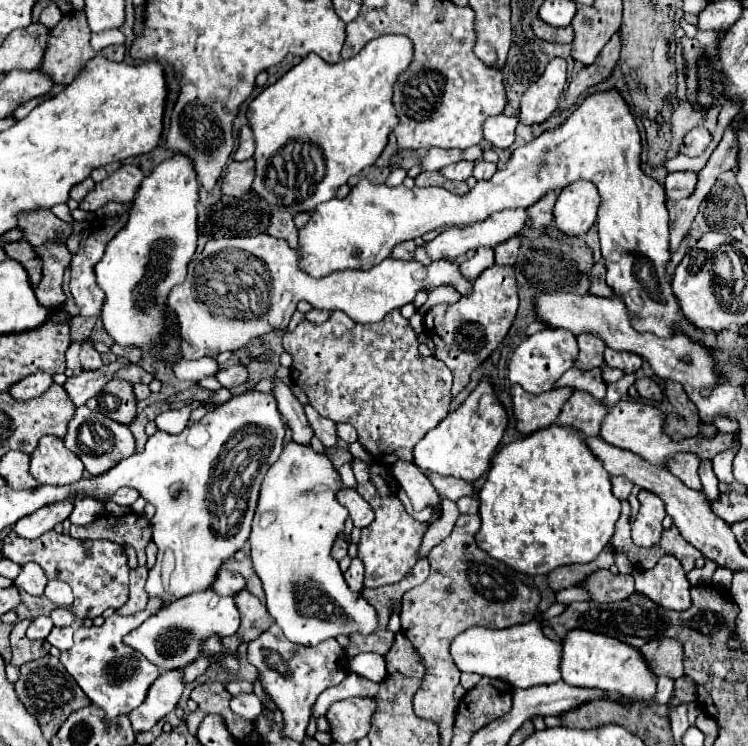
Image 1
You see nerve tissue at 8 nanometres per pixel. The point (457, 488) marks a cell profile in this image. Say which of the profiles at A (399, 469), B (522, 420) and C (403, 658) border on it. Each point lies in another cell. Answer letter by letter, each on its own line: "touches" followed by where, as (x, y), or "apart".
A: touches (433, 487)
B: apart
C: apart

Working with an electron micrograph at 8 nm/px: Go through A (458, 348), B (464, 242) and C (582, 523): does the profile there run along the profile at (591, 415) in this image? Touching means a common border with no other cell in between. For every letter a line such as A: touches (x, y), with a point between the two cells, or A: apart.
A: apart
B: apart
C: touches (569, 428)

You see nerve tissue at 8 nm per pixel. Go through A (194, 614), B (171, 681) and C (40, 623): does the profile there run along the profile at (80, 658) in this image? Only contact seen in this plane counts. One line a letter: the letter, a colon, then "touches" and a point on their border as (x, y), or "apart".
A: touches (134, 649)
B: touches (145, 695)
C: apart

